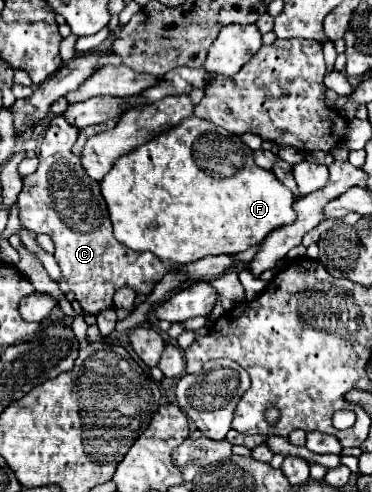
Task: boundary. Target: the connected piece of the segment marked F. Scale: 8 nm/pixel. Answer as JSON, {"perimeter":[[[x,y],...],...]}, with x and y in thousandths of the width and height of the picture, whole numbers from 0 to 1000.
{"perimeter":[[[500,240],[478,256],[414,276],[349,313],[317,321],[269,370],[317,492],[371,512],[409,512],[452,533],[522,533],[548,520],[640,516],[715,484],[726,467],[790,451],[790,394],[726,350],[683,337],[677,305],[645,285],[538,240]]]}

